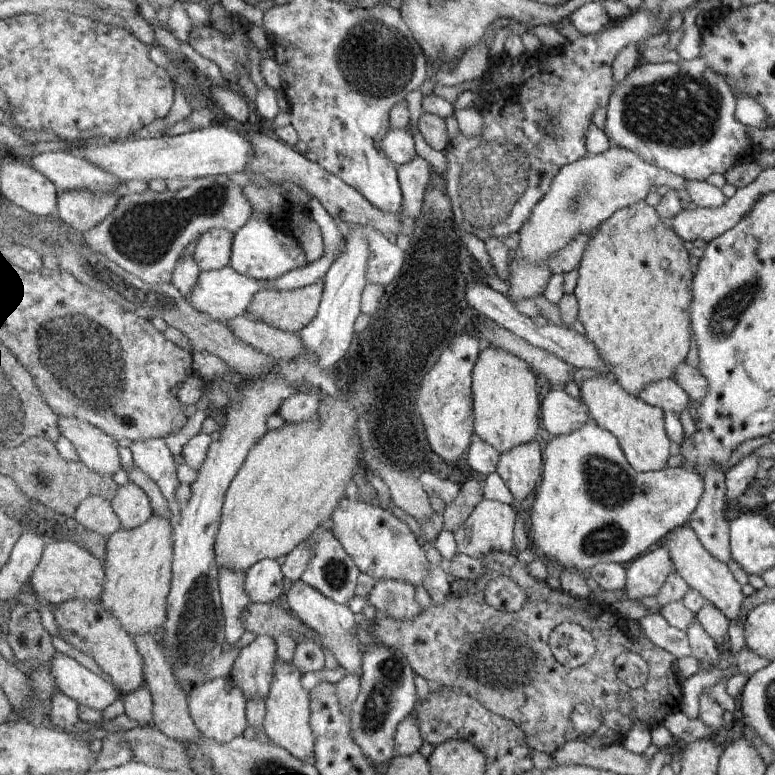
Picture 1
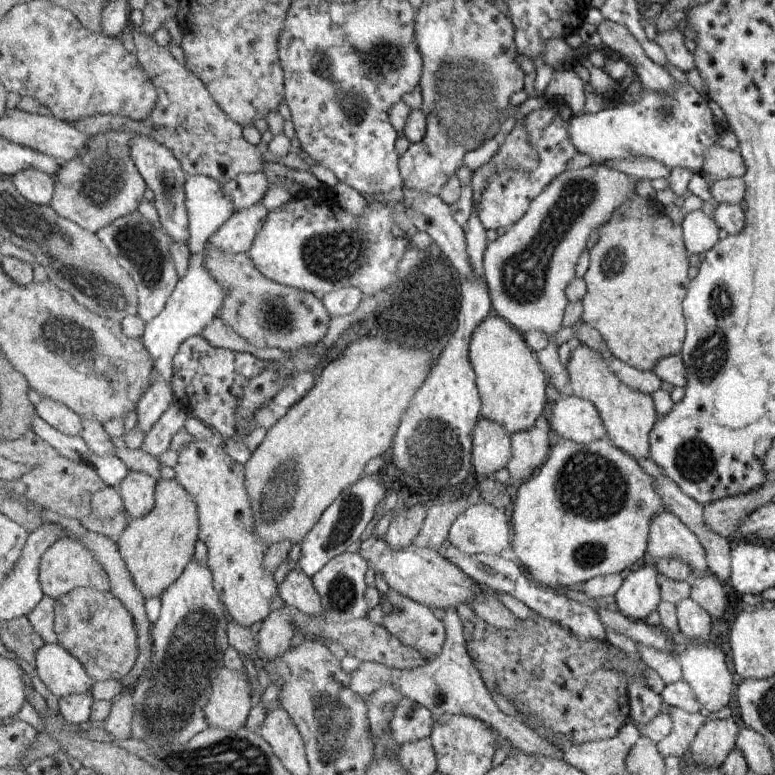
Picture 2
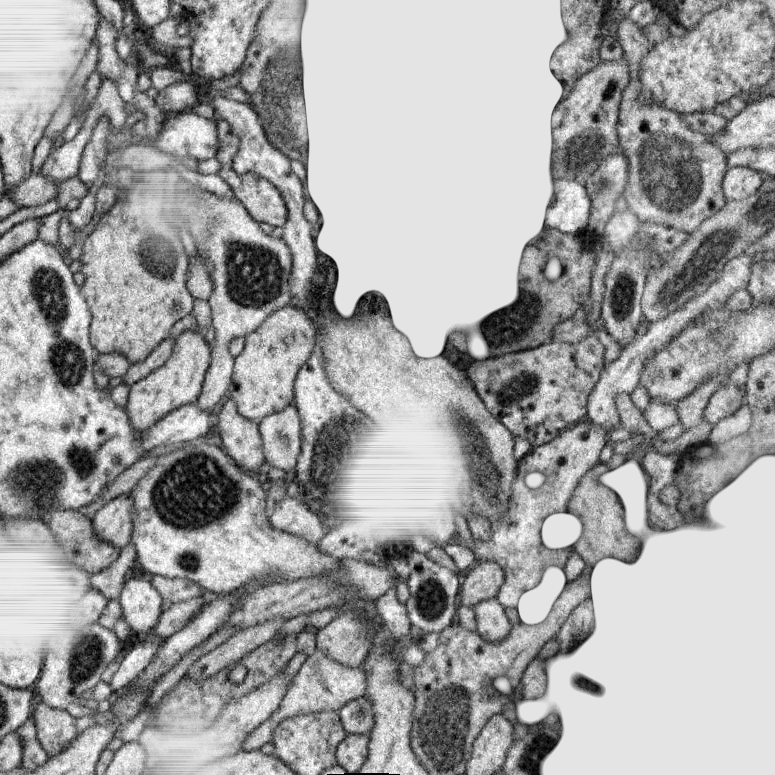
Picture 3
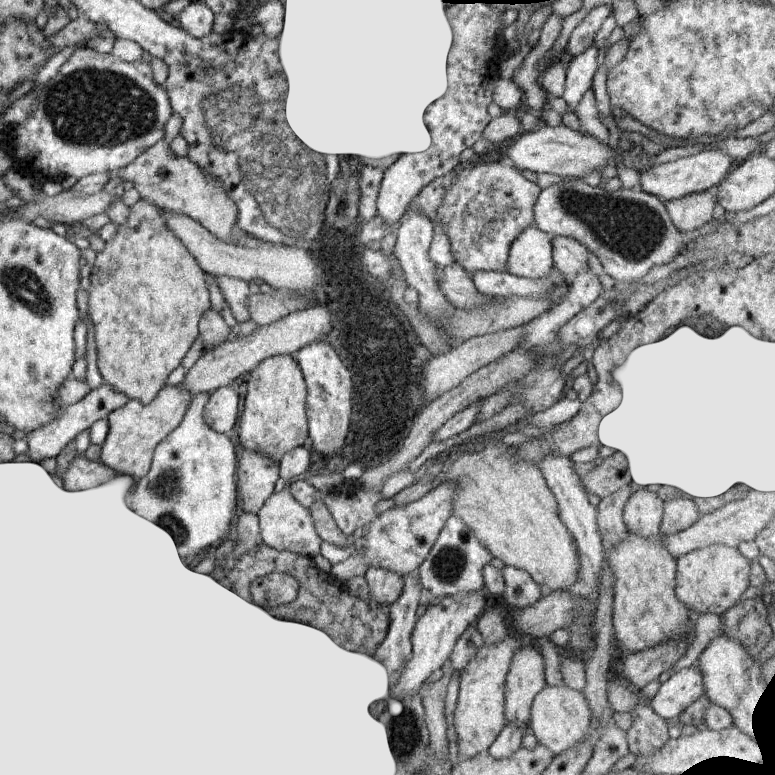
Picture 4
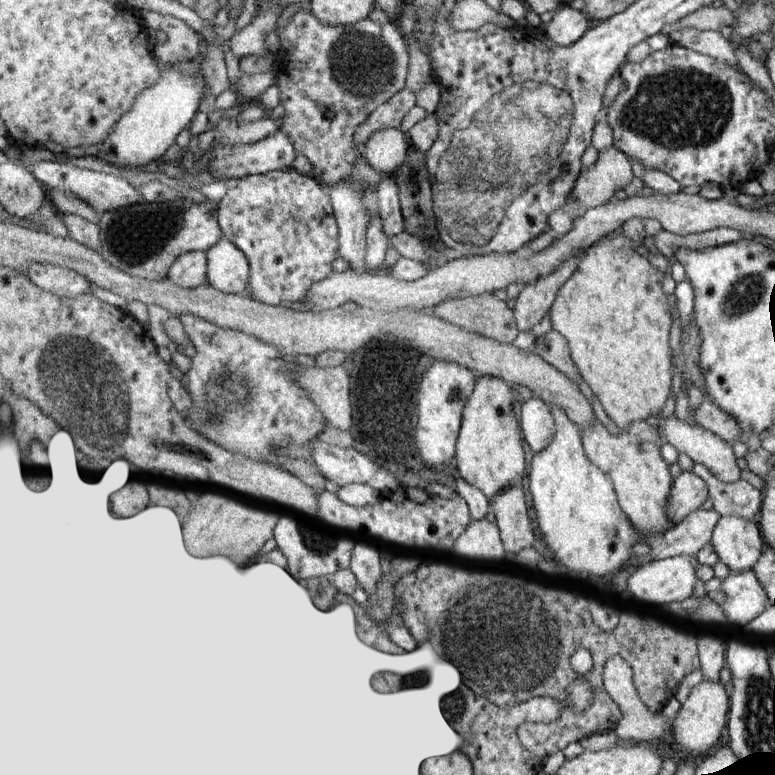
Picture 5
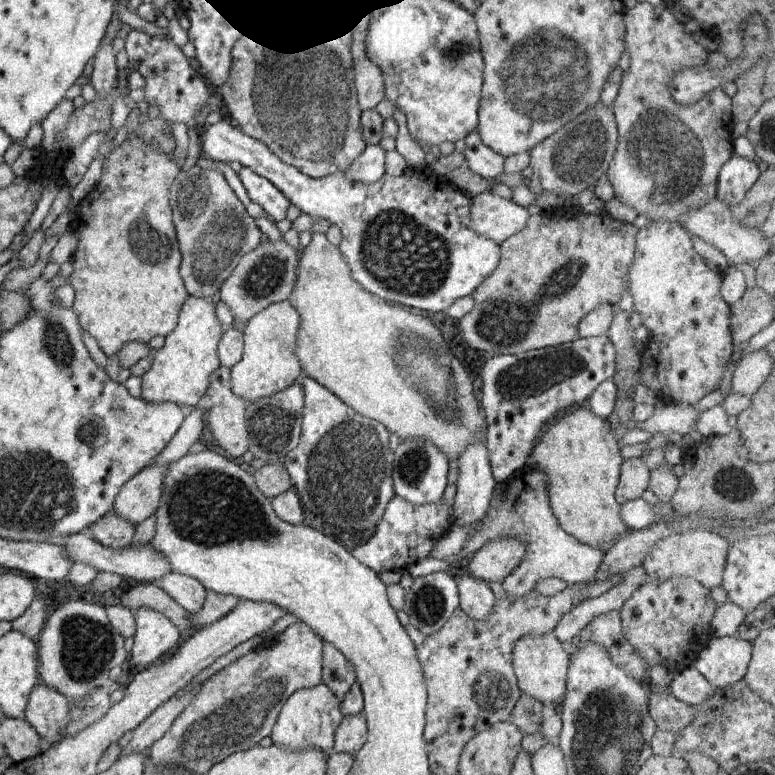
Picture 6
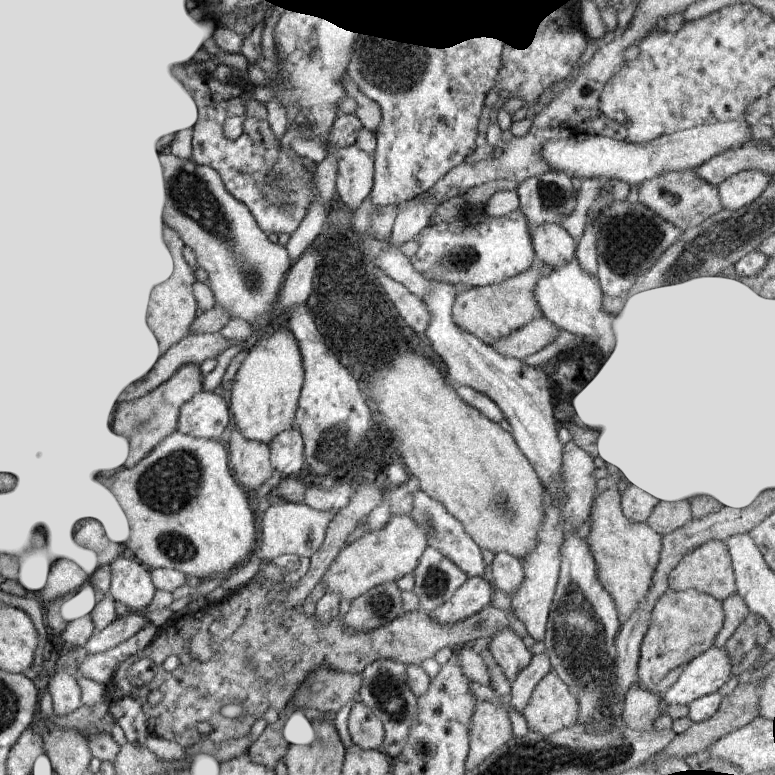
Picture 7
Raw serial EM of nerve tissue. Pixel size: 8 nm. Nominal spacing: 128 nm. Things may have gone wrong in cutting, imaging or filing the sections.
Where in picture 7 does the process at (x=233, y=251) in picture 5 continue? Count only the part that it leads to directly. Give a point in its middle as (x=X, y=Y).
(x=479, y=255)

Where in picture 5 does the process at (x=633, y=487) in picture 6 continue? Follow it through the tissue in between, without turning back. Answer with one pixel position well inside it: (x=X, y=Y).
(x=129, y=499)

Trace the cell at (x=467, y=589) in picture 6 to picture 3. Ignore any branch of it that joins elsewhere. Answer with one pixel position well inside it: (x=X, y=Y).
(x=491, y=621)

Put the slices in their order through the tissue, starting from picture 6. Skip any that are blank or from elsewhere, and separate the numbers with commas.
6, 3, 2, 7, 1, 4, 5

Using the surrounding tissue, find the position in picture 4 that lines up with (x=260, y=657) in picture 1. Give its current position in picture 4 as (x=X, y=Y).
(x=514, y=657)

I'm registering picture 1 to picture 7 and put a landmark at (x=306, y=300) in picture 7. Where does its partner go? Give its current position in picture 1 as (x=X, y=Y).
(x=468, y=300)

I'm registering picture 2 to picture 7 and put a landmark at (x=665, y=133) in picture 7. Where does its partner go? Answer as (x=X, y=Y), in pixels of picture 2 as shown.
(x=109, y=133)

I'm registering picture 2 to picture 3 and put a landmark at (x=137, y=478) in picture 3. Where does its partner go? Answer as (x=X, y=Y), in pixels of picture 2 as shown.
(x=637, y=478)

